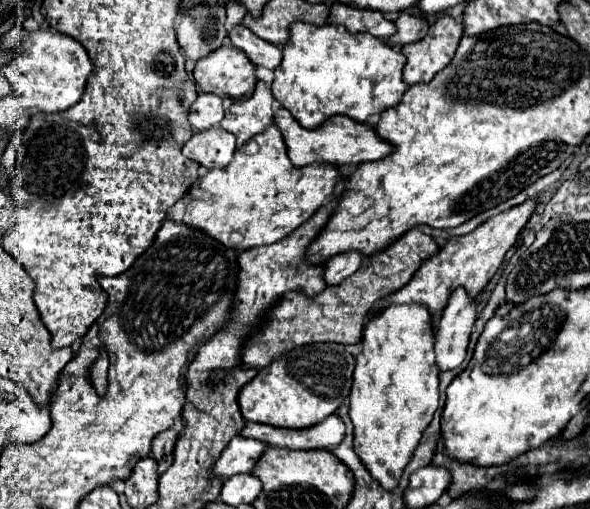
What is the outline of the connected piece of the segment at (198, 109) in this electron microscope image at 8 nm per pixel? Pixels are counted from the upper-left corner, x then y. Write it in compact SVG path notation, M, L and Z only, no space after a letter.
M201 92L191 106L191 114L189 114L191 126L197 130L207 130L219 126L221 120L223 120L223 100L215 94Z

